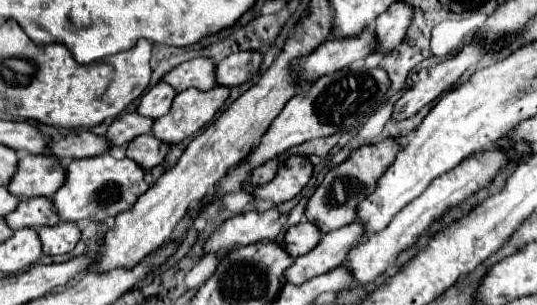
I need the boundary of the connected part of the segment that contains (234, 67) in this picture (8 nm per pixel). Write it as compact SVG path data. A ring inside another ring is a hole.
M240 51L228 55L216 65L216 81L218 85L226 85L226 87L242 85L260 71L260 65L262 65L260 51Z

